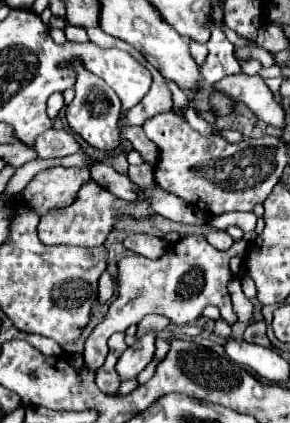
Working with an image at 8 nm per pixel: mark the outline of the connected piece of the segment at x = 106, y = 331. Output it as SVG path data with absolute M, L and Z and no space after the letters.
M256 232L244 233L243 241L235 243L229 251L217 251L207 243L205 235L185 235L155 261L141 255L125 255L123 259L119 259L115 277L117 297L109 305L105 323L99 323L85 341L85 367L89 371L97 371L107 357L107 339L117 331L123 333L131 325L137 325L149 313L163 315L175 325L185 325L197 321L207 305L215 305L221 309L221 317L229 325L237 323L237 315L233 313L231 297L227 293L227 283L231 279L229 259L244 256L249 243L252 243L255 237Z

